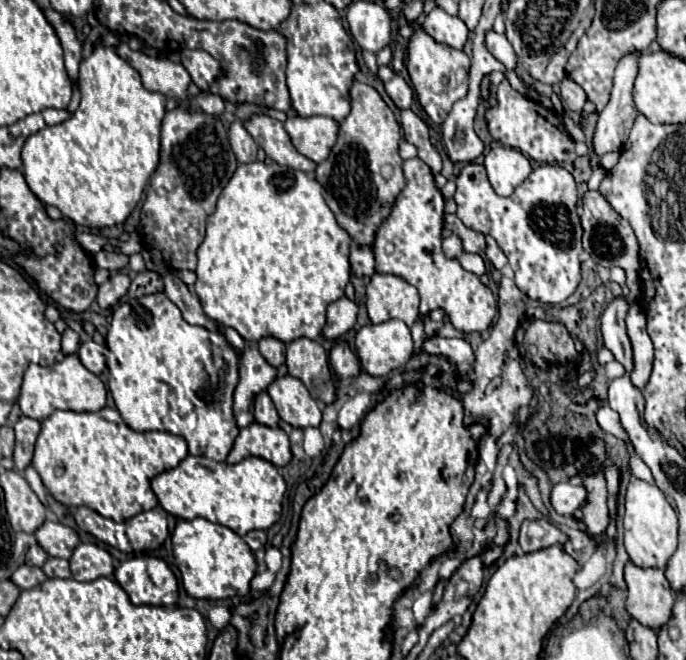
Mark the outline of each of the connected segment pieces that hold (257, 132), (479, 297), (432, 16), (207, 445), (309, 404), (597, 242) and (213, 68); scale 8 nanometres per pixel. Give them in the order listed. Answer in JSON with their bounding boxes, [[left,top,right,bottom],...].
[[245,116,317,172],[373,158,497,332],[423,8,469,48],[107,294,239,462],[267,374,321,428],[581,190,641,300],[181,50,223,90]]

